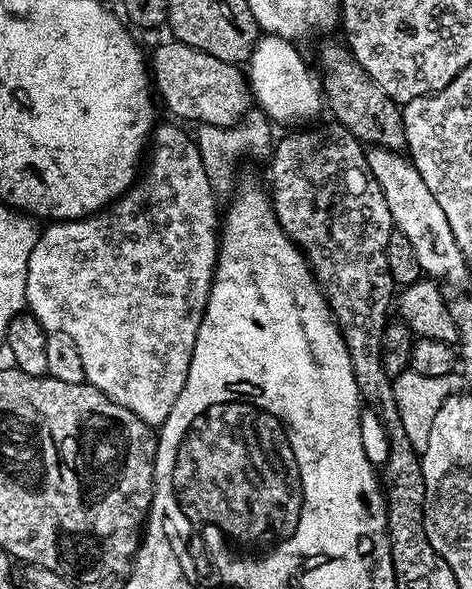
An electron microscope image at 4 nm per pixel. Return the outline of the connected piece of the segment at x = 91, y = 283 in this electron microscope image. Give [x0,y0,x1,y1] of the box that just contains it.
[26,122,220,428]

